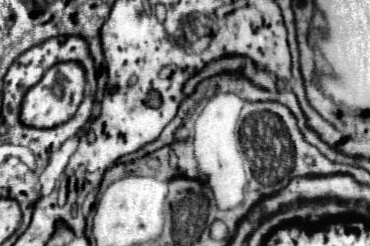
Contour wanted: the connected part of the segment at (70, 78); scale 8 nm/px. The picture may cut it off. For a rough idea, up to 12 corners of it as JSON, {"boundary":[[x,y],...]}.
{"boundary":[[53,65],[27,91],[21,121],[69,121],[83,101],[85,69]]}

